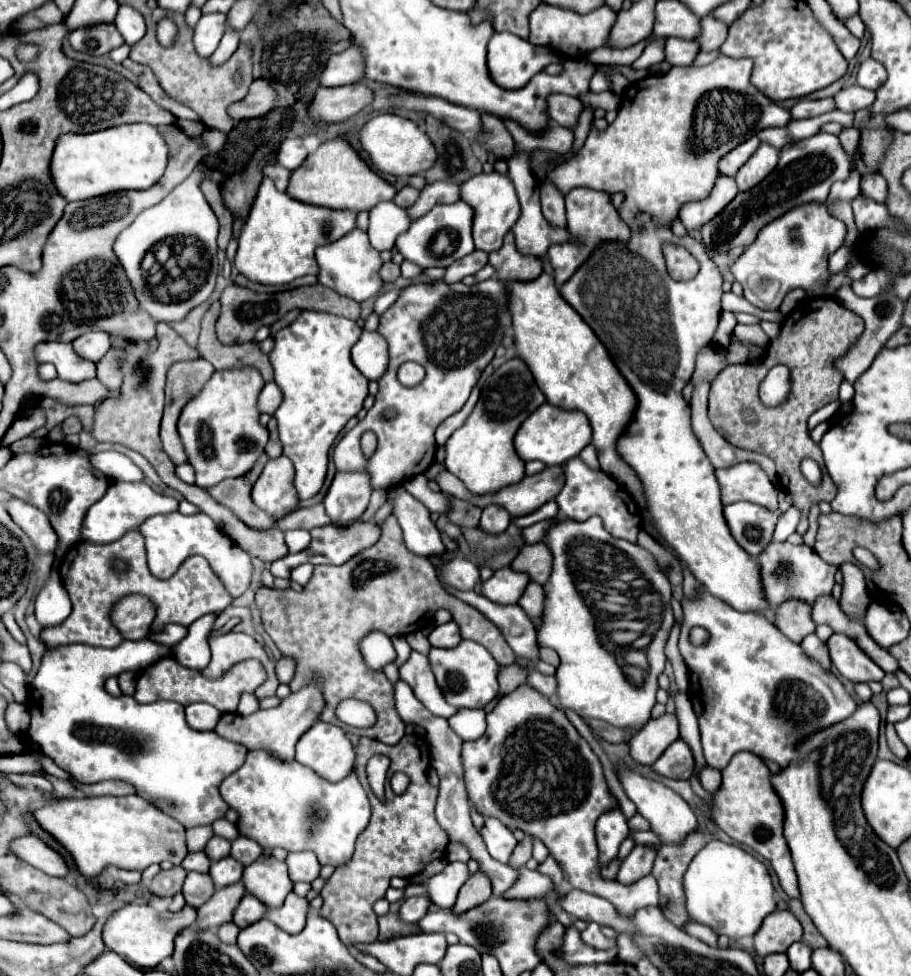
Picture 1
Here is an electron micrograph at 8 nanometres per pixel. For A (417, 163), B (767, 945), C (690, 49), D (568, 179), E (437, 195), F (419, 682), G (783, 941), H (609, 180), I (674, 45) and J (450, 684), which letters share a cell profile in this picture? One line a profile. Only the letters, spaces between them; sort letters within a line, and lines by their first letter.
A
B G
C I
D H
E
F
J

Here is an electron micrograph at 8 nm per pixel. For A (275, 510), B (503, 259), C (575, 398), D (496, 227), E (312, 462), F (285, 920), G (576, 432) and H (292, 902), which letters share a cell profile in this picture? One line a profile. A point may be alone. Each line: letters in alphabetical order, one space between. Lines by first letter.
A
B
C
D
E
F H
G

